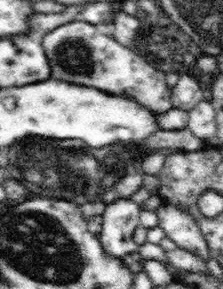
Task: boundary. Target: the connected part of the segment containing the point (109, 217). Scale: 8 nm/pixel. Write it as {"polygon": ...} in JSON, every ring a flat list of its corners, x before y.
{"polygon":[[129,199,116,201,105,208,101,216,101,230,96,235,104,254,120,259,139,249,132,235,140,227,142,207]]}

